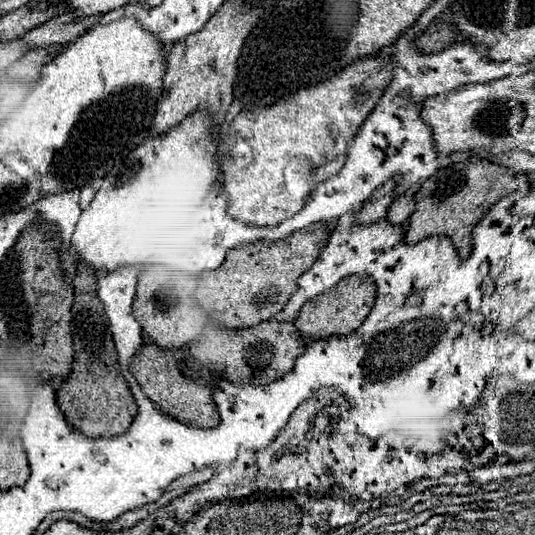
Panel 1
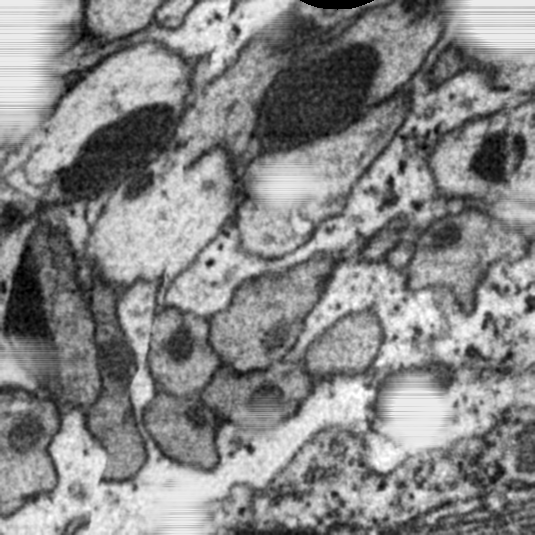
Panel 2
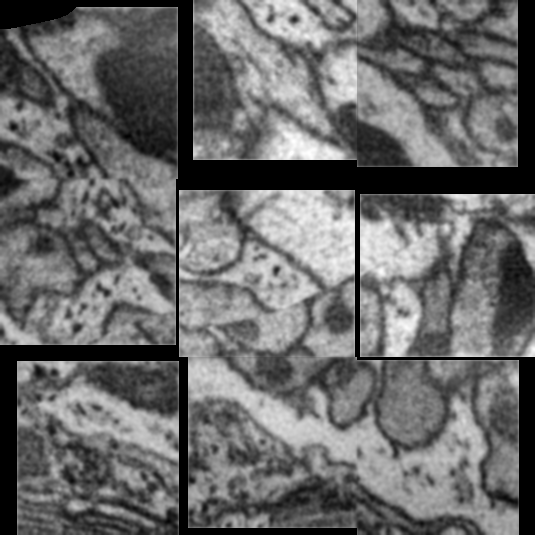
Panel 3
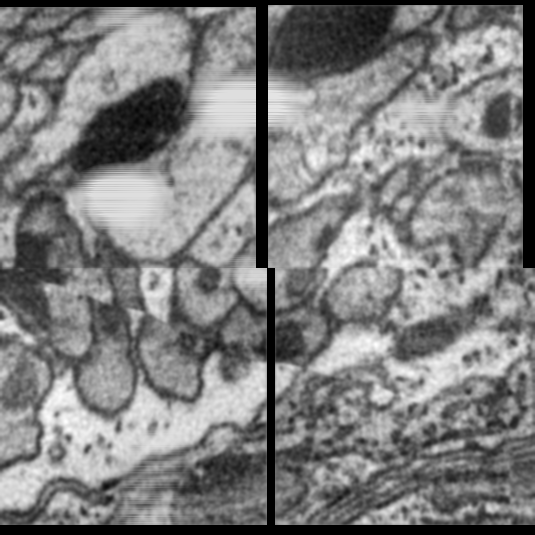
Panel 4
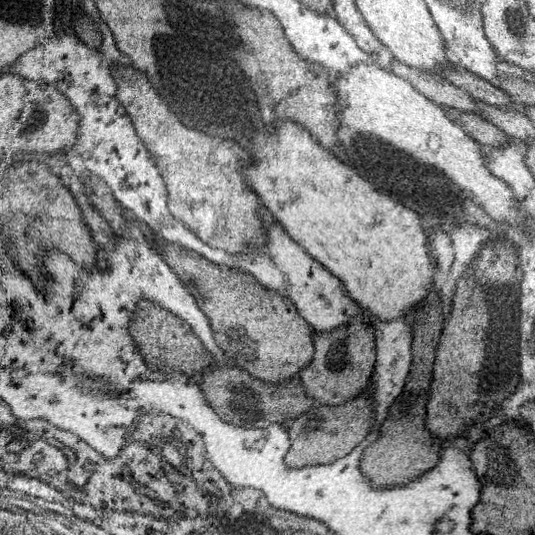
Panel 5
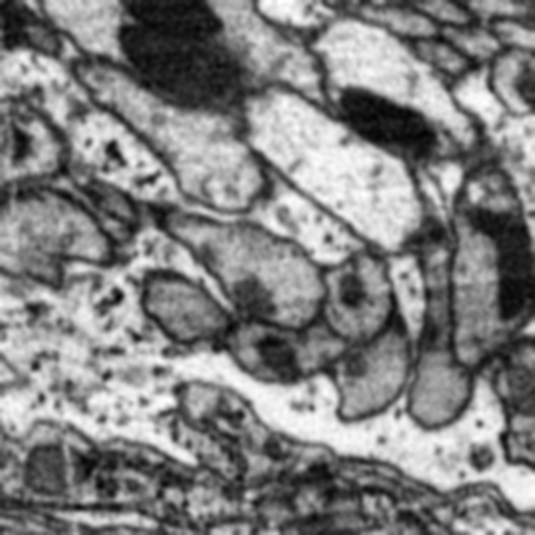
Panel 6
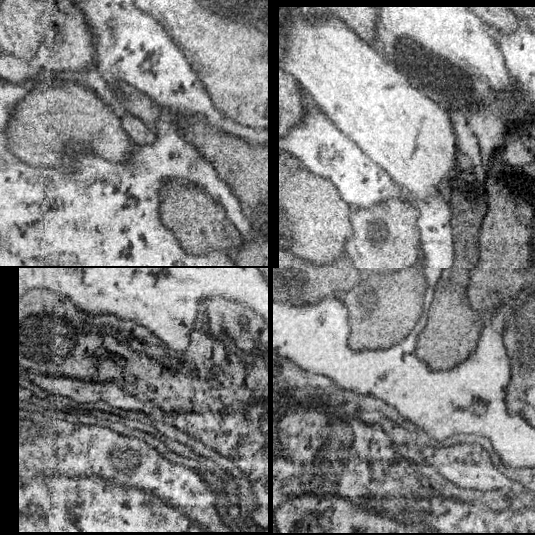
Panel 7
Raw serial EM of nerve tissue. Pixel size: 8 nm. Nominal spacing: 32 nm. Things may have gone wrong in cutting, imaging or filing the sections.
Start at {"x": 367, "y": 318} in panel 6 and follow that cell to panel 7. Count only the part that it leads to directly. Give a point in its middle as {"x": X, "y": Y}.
{"x": 385, "y": 244}

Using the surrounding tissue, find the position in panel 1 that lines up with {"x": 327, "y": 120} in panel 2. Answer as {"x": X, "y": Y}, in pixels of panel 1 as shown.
{"x": 308, "y": 68}

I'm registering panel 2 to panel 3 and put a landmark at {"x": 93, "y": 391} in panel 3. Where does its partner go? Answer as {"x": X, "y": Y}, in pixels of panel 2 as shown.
{"x": 454, "y": 388}

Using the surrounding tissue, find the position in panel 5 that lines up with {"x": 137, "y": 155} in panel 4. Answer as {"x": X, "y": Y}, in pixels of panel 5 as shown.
{"x": 405, "y": 203}

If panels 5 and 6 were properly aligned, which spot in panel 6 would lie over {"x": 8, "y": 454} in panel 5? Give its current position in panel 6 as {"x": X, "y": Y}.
{"x": 100, "y": 490}

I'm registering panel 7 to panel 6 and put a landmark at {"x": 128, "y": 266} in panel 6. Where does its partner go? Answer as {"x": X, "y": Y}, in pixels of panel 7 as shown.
{"x": 150, "y": 174}

